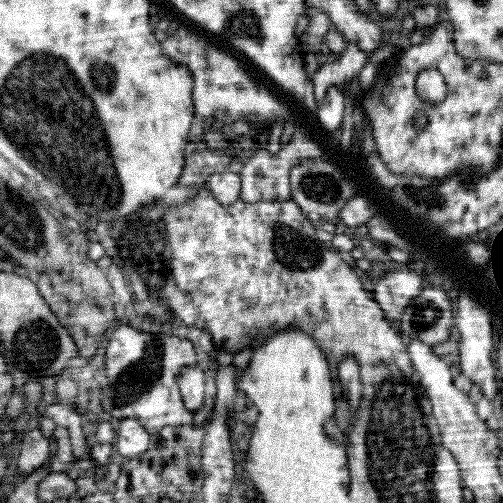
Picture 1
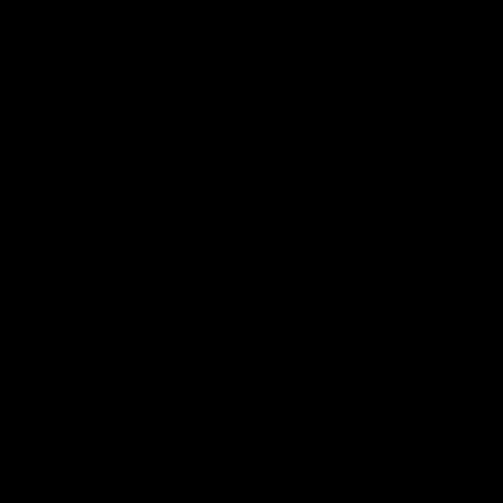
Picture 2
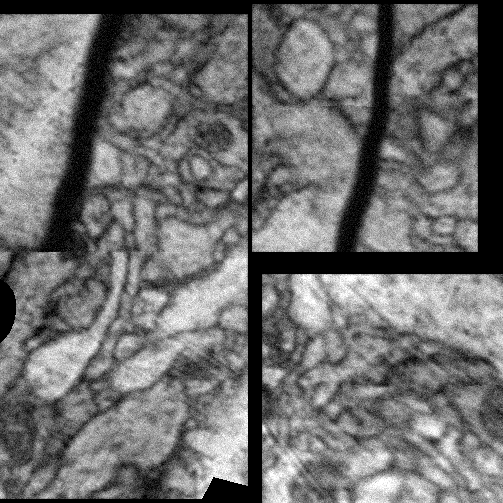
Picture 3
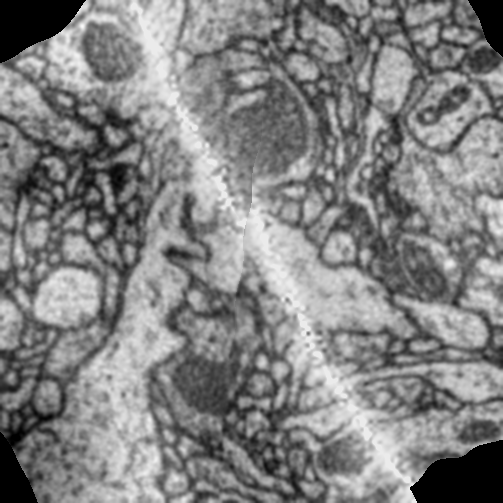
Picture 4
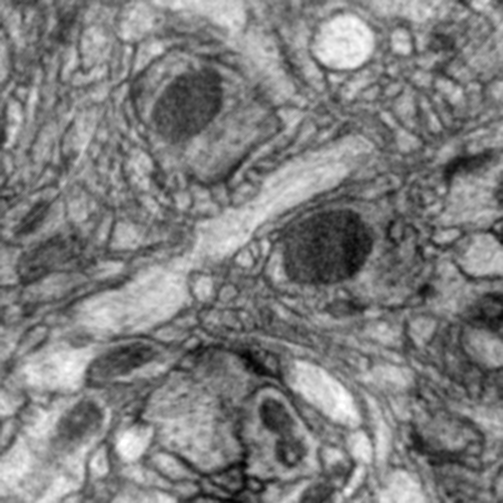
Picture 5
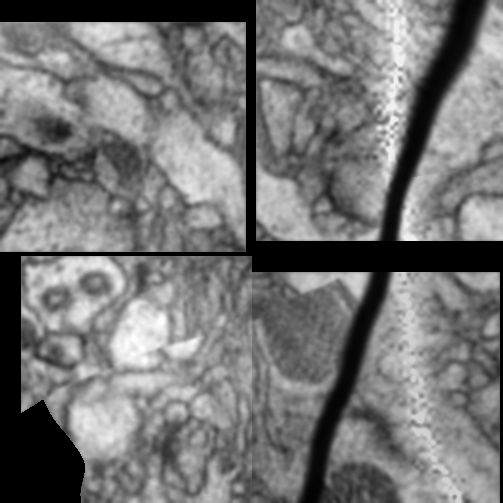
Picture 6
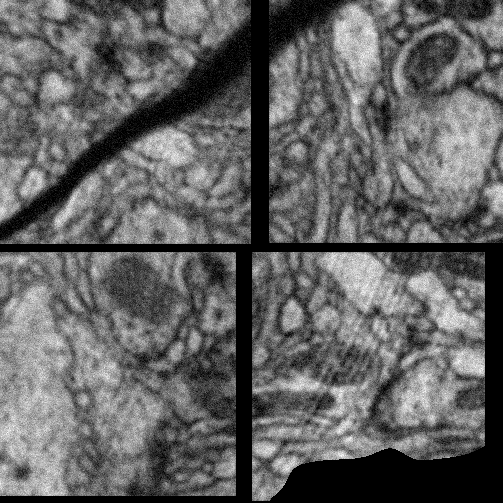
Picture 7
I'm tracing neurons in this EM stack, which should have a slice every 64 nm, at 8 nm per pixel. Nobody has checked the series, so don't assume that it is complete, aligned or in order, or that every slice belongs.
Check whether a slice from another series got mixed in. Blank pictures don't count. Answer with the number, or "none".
1

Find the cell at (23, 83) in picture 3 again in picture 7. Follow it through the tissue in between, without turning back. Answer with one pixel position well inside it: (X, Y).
(348, 229)

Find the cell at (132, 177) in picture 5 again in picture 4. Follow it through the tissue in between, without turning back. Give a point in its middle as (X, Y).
(259, 383)

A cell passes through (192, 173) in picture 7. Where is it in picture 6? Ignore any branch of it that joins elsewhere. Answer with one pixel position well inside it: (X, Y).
(330, 224)

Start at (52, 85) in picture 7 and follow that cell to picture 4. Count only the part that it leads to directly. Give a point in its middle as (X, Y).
(56, 169)

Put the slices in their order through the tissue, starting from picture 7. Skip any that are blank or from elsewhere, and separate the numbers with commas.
7, 5, 6, 4, 3

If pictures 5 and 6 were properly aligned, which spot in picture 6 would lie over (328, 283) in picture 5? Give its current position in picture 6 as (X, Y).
(271, 348)

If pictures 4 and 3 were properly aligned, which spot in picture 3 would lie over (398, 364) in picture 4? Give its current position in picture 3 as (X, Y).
(113, 320)

